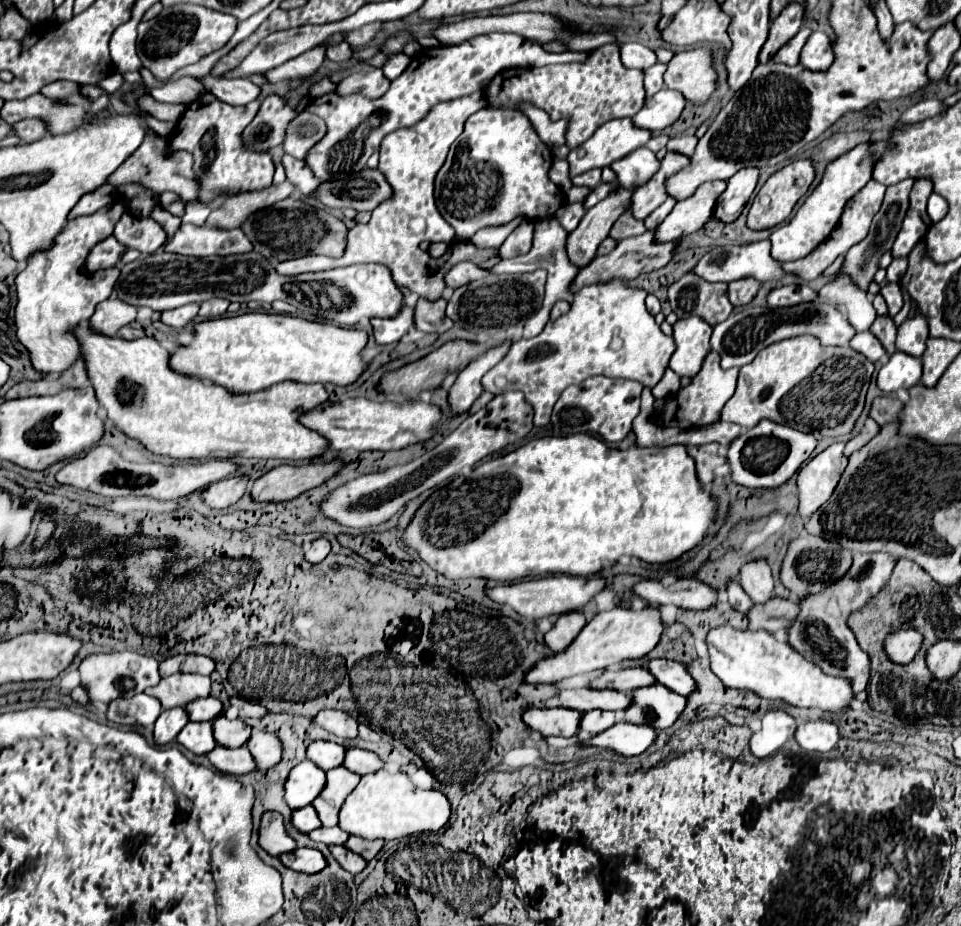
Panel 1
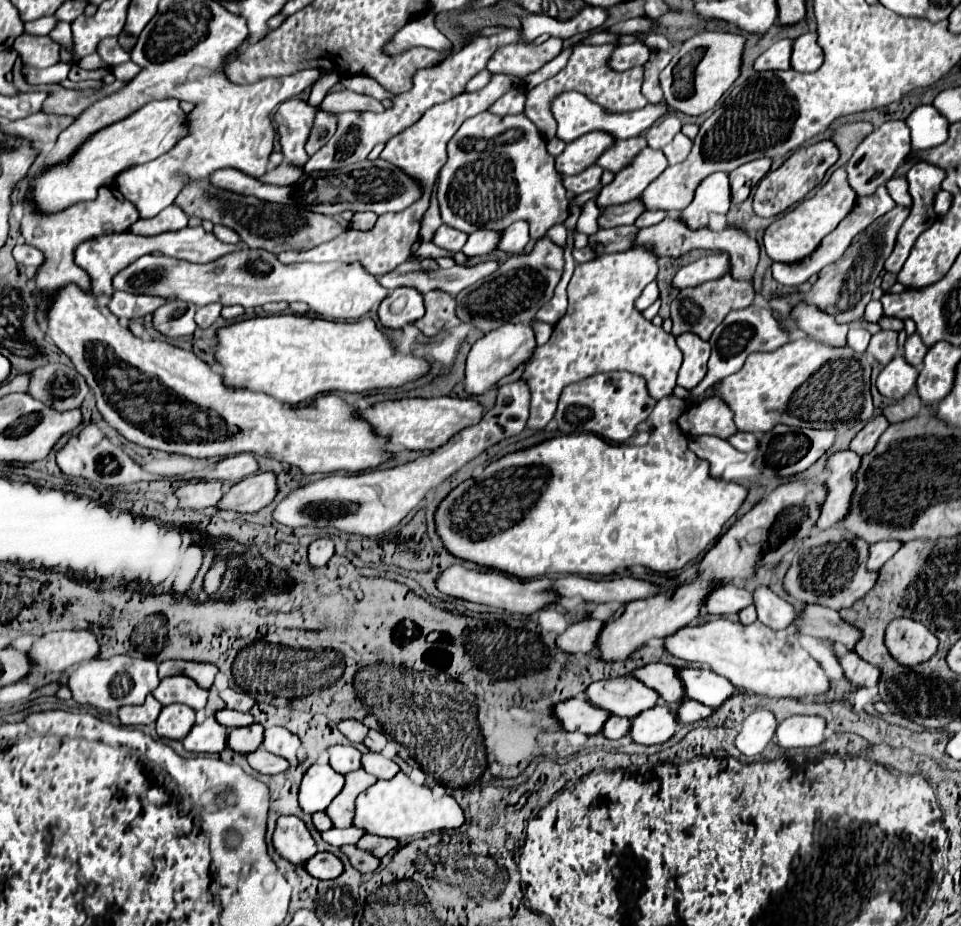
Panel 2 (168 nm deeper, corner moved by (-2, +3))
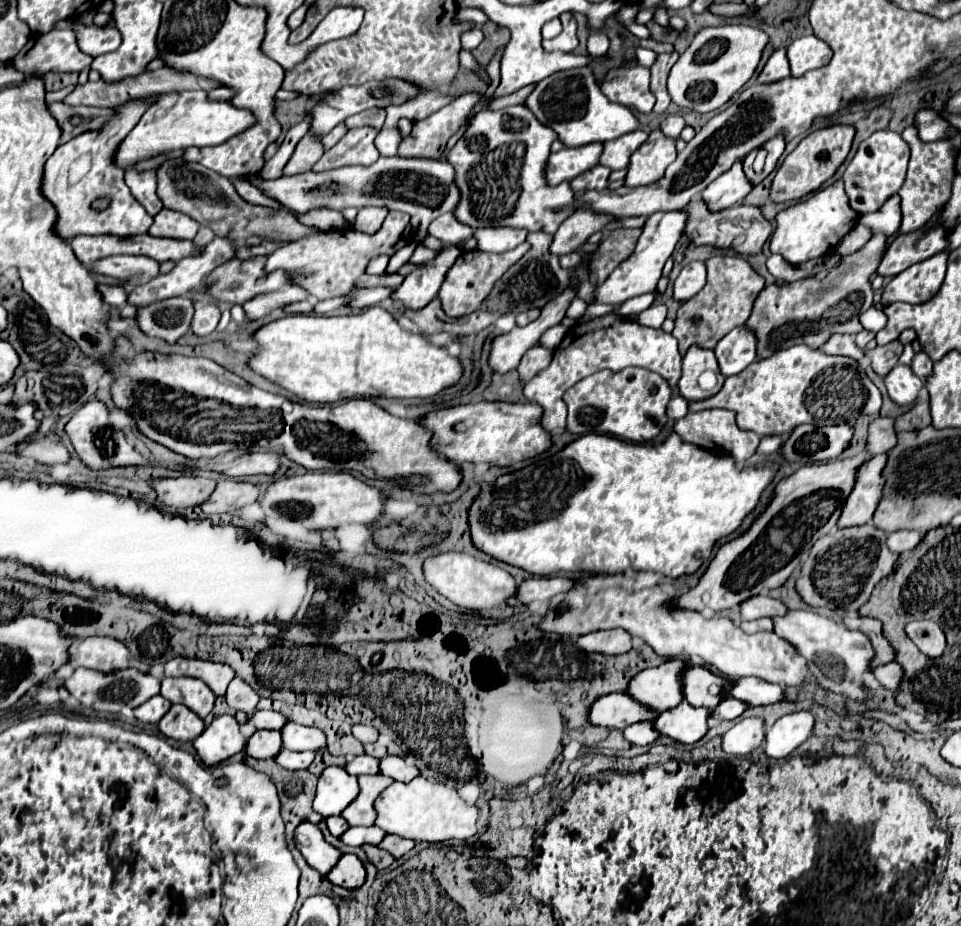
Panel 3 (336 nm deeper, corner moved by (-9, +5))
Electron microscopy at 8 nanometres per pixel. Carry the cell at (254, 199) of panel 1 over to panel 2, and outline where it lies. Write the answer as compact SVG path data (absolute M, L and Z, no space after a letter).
M281 163L279 167L267 171L267 173L261 177L261 181L269 183L269 185L293 185L293 183L297 183L297 179L301 177L301 173L303 173L301 169L297 169L297 167L289 165L289 163Z

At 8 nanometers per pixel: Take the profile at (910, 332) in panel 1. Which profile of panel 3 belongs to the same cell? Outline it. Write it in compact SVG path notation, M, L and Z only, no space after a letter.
M920 351L920 353L916 353L916 357L914 357L914 361L912 361L912 371L920 377L920 379L926 379L928 375L932 375L932 361L930 361L930 357L924 353L924 351Z

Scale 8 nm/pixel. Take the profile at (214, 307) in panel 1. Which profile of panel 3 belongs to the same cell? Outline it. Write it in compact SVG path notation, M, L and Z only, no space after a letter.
M218 305L196 307L194 317L192 317L190 333L196 335L196 337L206 337L216 329L218 321L220 321L220 307Z

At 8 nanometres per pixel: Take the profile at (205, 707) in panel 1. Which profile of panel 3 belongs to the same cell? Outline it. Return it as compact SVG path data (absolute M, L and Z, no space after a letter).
M256 711L250 719L250 725L256 729L282 729L284 723L288 723L288 719L276 711Z

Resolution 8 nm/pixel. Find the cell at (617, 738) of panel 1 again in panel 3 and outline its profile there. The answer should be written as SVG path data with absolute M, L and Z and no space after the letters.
M682 701L672 711L660 713L654 721L654 727L680 743L696 743L708 731L708 719L712 711L706 707L692 707L690 703Z

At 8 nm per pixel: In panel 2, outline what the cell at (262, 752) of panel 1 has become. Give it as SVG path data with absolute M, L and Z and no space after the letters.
M271 727L265 729L265 741L261 745L265 751L285 757L289 763L295 763L295 753L299 749L299 737L287 731L285 727Z

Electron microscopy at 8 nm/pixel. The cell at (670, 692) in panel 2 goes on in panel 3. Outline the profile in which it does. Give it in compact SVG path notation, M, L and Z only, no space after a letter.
M688 667L682 675L684 699L694 707L716 707L716 703L728 697L732 681L724 675L716 675L706 667Z

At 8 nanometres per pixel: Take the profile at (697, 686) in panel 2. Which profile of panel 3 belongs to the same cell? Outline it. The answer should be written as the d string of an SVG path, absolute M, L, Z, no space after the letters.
M742 677L734 681L730 697L742 699L750 705L774 705L784 701L784 687L758 677Z

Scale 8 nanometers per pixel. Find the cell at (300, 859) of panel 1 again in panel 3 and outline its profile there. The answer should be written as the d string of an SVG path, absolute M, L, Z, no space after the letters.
M342 855L336 867L328 873L328 879L344 889L358 889L366 881L366 869L356 855Z

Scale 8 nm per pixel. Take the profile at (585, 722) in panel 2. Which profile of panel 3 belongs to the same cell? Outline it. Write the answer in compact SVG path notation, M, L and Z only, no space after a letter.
M610 693L594 701L588 721L592 725L602 725L610 729L624 729L630 727L632 723L656 719L658 711L652 711L650 707L644 707L642 703L636 703L626 693Z

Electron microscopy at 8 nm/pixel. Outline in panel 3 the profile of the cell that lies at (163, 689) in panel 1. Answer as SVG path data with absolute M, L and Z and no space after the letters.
M178 677L178 679L162 679L162 691L160 695L168 699L170 703L182 703L188 709L192 709L198 717L206 717L214 707L214 693L212 689L194 677Z

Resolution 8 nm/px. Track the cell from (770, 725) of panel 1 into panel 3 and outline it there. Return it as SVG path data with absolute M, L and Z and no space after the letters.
M742 719L722 735L722 751L728 755L748 755L764 743L764 733L762 719Z

